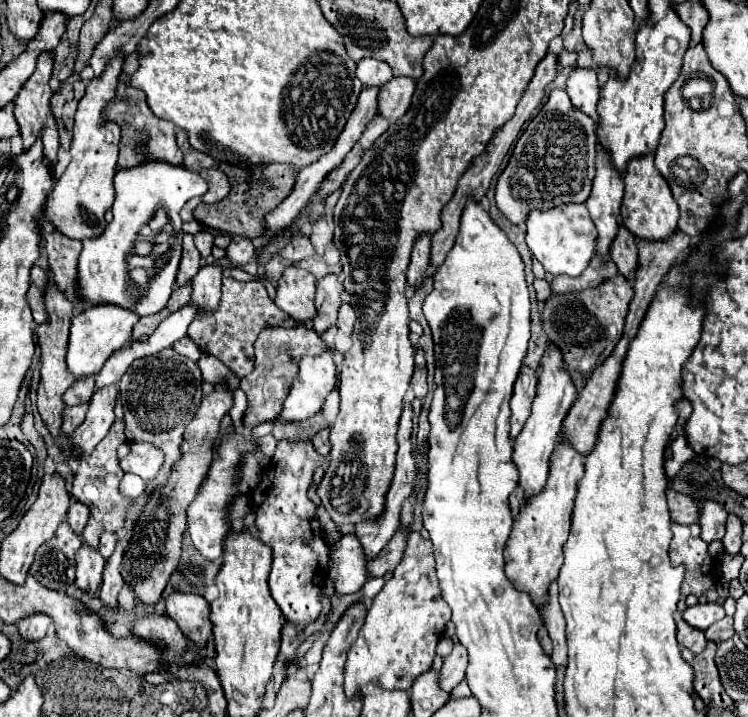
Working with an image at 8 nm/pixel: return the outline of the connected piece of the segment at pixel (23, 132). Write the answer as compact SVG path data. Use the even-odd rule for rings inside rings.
M42 52L38 56L36 62L36 70L34 74L26 80L26 84L20 88L16 100L14 100L14 116L20 124L20 136L24 140L24 148L30 148L38 136L42 136L44 142L44 156L48 158L48 162L54 166L56 164L56 152L58 152L58 124L56 124L56 116L52 114L50 108L50 98L52 98L52 88L48 86L48 80L52 76L52 68L54 68L54 54L52 52Z

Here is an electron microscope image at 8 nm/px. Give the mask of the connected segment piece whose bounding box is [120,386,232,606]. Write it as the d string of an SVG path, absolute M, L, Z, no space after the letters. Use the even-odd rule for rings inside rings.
M216 386L210 396L204 396L202 406L198 408L194 420L186 426L186 434L182 440L182 458L174 462L174 470L164 486L152 492L142 518L134 524L134 534L130 546L126 546L124 562L122 562L122 578L134 590L142 604L156 604L162 598L166 584L174 570L178 570L180 554L182 554L182 536L186 530L186 506L194 500L198 486L206 478L208 466L212 462L212 448L220 432L222 416L232 408L232 394L224 386Z

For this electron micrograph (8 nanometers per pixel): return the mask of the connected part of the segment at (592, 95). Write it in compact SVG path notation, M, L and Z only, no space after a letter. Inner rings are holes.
M576 66L568 76L566 92L568 92L568 96L576 108L586 112L594 122L598 122L596 102L598 102L600 86L596 80L596 72L592 68Z

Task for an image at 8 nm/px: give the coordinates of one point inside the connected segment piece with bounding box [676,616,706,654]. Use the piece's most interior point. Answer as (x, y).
(688, 636)

